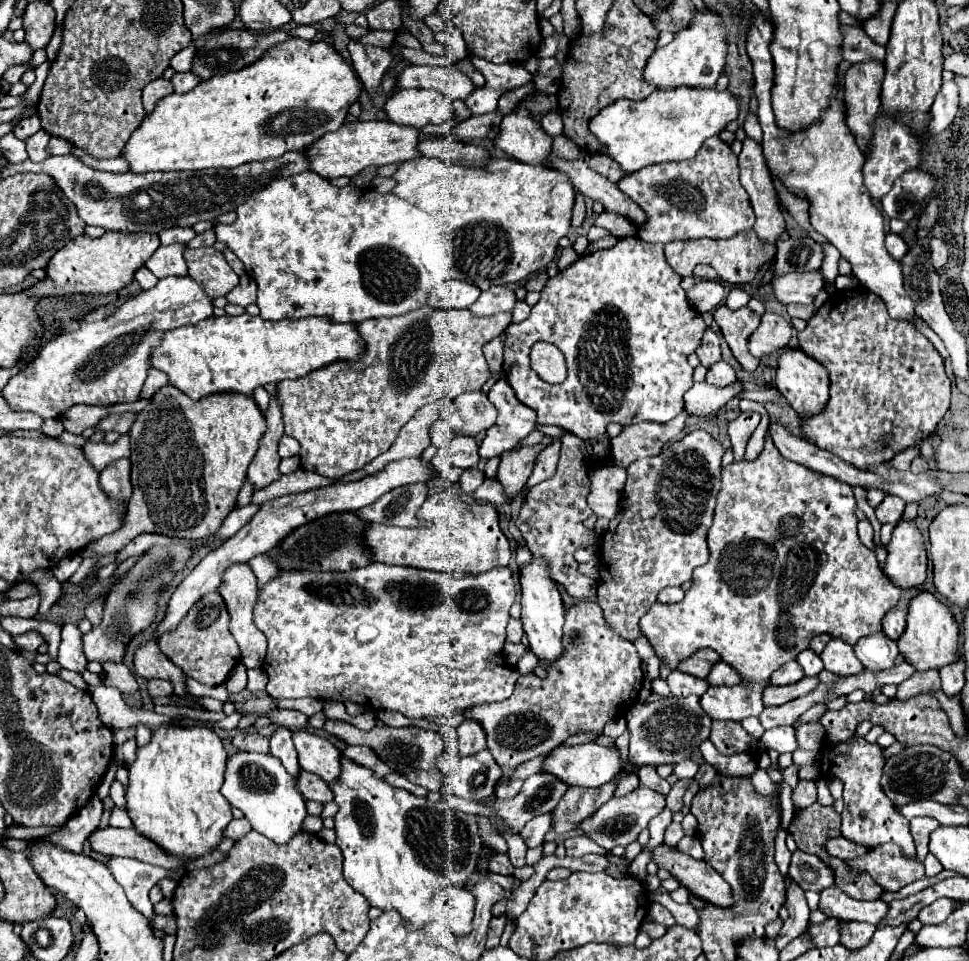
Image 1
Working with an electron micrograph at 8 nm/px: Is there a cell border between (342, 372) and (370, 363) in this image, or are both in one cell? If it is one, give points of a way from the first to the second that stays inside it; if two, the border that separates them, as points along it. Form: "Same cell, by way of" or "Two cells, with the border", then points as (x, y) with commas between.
Same cell, by way of (356, 367)

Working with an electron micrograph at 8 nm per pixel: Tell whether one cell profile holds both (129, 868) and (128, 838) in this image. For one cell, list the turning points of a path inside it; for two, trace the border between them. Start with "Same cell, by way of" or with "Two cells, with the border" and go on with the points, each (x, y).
Two cells, with the border (108, 856), (131, 857), (150, 865), (169, 869), (178, 868), (183, 864)

